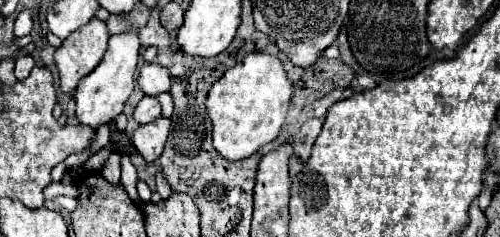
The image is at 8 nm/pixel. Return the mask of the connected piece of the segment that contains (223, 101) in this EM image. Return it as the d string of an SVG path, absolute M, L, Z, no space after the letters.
M266 52L246 54L244 60L214 82L208 92L206 110L214 128L214 148L226 160L244 160L258 152L264 144L278 136L286 120L292 94L292 82L276 56Z

